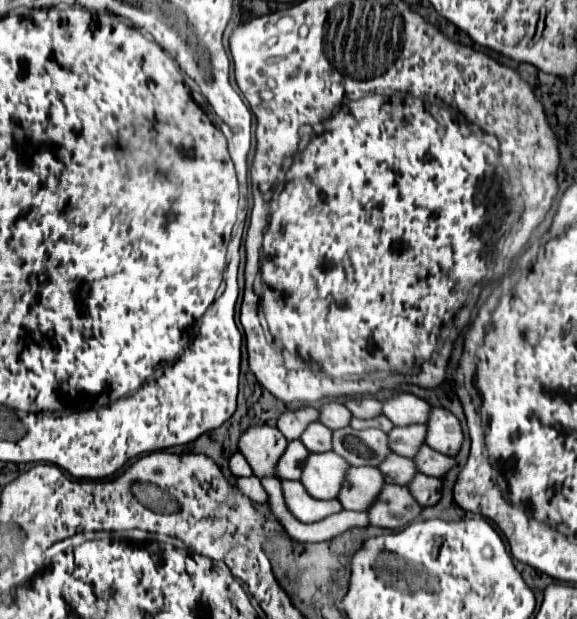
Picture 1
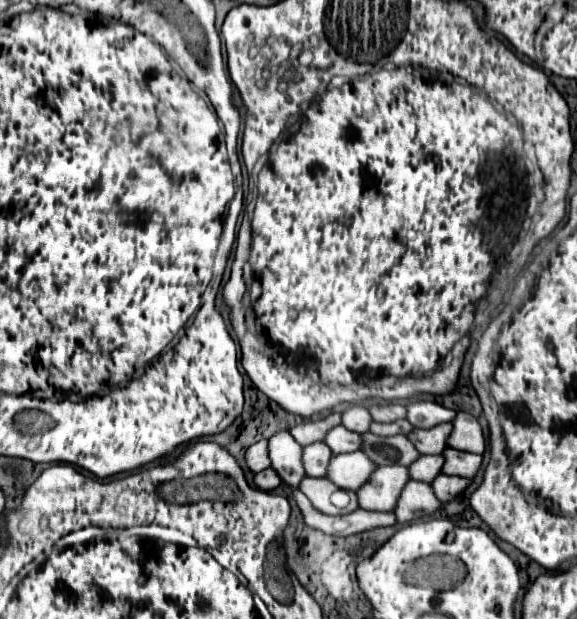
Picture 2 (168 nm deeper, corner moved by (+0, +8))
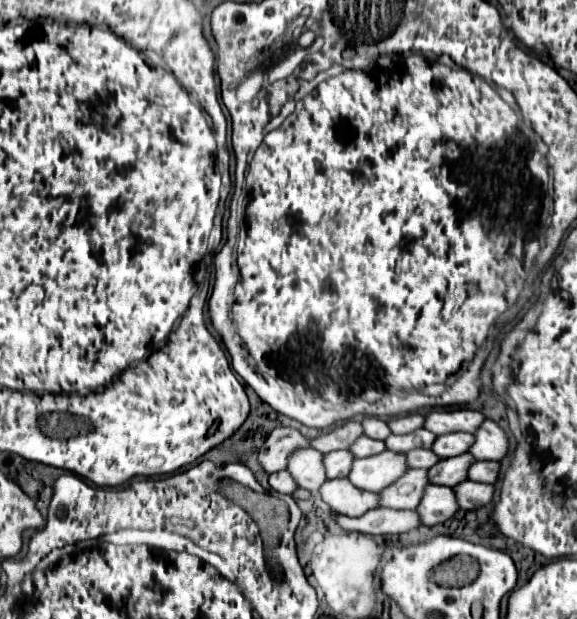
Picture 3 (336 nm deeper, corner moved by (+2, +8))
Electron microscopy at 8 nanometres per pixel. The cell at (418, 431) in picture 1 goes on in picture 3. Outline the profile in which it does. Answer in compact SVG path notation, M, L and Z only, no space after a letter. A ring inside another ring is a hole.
M454 432L454 434L444 434L436 438L436 444L432 446L432 452L436 452L442 458L450 458L450 456L460 456L464 452L468 452L474 444L474 436L468 432Z

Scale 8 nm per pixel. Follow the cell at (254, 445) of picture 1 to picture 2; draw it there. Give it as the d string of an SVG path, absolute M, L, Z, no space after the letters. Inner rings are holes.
M280 430L268 438L270 466L288 486L298 486L298 480L302 480L304 476L300 464L300 452L302 446L290 436L288 430Z

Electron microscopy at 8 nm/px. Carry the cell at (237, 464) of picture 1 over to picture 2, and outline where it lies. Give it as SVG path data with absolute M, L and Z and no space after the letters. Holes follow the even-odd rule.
M260 440L256 444L252 444L246 454L244 454L244 460L246 460L246 466L252 470L252 472L260 472L260 470L266 470L270 466L270 460L266 456L266 440Z

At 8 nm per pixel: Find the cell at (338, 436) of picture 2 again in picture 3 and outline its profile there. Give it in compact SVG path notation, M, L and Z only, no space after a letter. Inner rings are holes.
M362 436L362 440L356 440L356 446L352 446L350 450L352 450L352 454L356 458L368 458L372 454L384 452L386 450L386 444L384 442L378 442L378 440L372 440L368 436Z

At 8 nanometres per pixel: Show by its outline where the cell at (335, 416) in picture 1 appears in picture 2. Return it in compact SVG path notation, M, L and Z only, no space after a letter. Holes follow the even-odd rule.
M354 404L342 412L342 426L346 426L352 432L358 432L358 434L368 432L370 422L372 422L372 418L370 418L368 410L360 404Z

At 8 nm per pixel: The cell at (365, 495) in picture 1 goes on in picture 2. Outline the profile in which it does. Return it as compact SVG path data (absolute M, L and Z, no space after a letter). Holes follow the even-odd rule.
M376 466L370 480L356 490L360 508L378 512L392 510L398 500L398 492L402 492L402 484L406 484L408 478L406 466Z

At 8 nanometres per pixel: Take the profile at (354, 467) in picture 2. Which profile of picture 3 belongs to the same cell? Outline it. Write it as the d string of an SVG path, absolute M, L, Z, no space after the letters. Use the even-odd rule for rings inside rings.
M382 452L370 458L358 458L354 460L352 472L348 474L348 480L356 484L358 488L380 492L394 484L400 476L404 476L408 470L408 462L404 454L396 452Z

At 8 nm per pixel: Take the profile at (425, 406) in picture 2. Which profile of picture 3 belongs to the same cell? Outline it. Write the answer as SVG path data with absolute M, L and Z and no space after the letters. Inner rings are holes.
M434 410L426 414L426 428L430 432L450 434L450 432L476 432L486 416L478 410Z

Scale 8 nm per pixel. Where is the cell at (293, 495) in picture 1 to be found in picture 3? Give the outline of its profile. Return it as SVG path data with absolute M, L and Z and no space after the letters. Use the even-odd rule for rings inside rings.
M348 478L328 480L324 488L320 488L320 494L332 510L344 516L362 516L368 510L380 506L380 496L376 492L360 490Z

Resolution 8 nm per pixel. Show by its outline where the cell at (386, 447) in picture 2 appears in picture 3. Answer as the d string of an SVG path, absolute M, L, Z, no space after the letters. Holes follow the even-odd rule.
M418 448L416 452L406 452L406 456L408 456L410 468L426 468L428 470L440 462L440 456L436 456L432 450L424 450L424 448Z

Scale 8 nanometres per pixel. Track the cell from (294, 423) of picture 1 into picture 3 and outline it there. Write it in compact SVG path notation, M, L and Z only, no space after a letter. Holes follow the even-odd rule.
M348 422L340 428L334 428L328 434L322 434L312 440L312 448L320 450L322 454L334 452L334 450L346 450L350 448L360 436L364 436L364 428L360 422Z

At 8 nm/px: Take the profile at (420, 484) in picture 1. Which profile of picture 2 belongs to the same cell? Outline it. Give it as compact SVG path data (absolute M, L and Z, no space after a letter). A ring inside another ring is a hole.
M440 474L434 478L432 484L432 490L436 494L438 500L442 502L448 502L452 498L456 498L460 492L464 492L470 484L468 478L460 478L460 476L446 476L446 474Z

